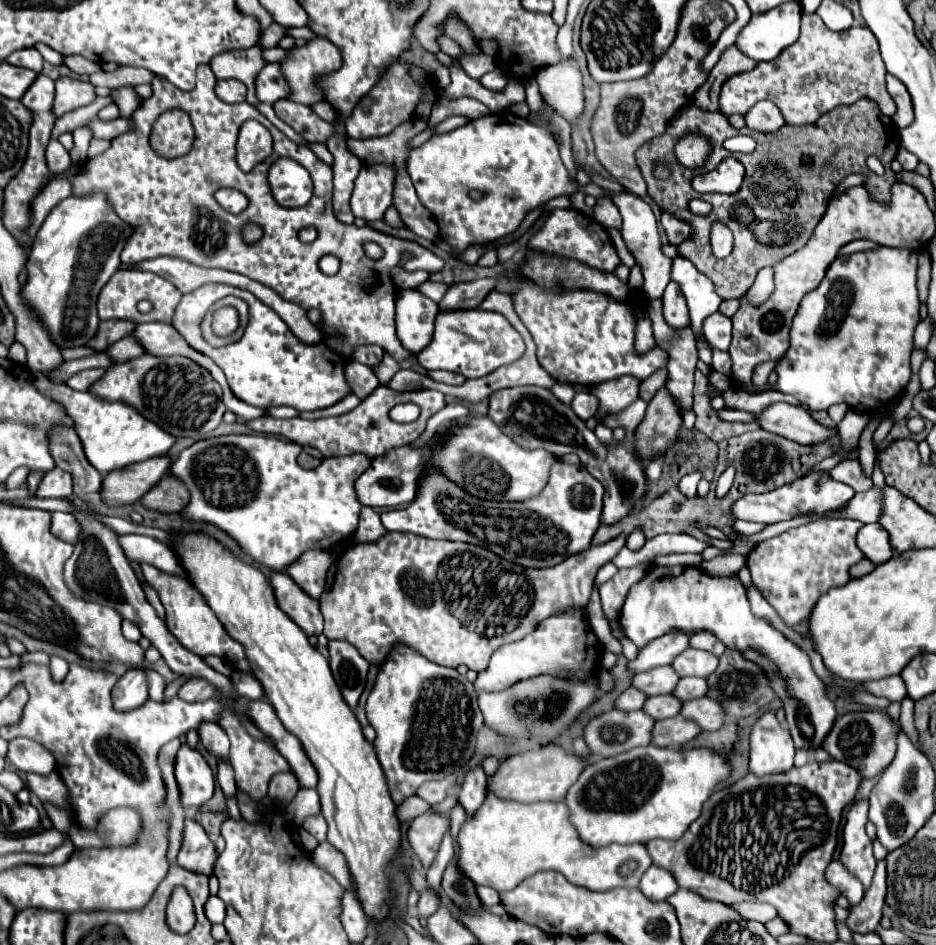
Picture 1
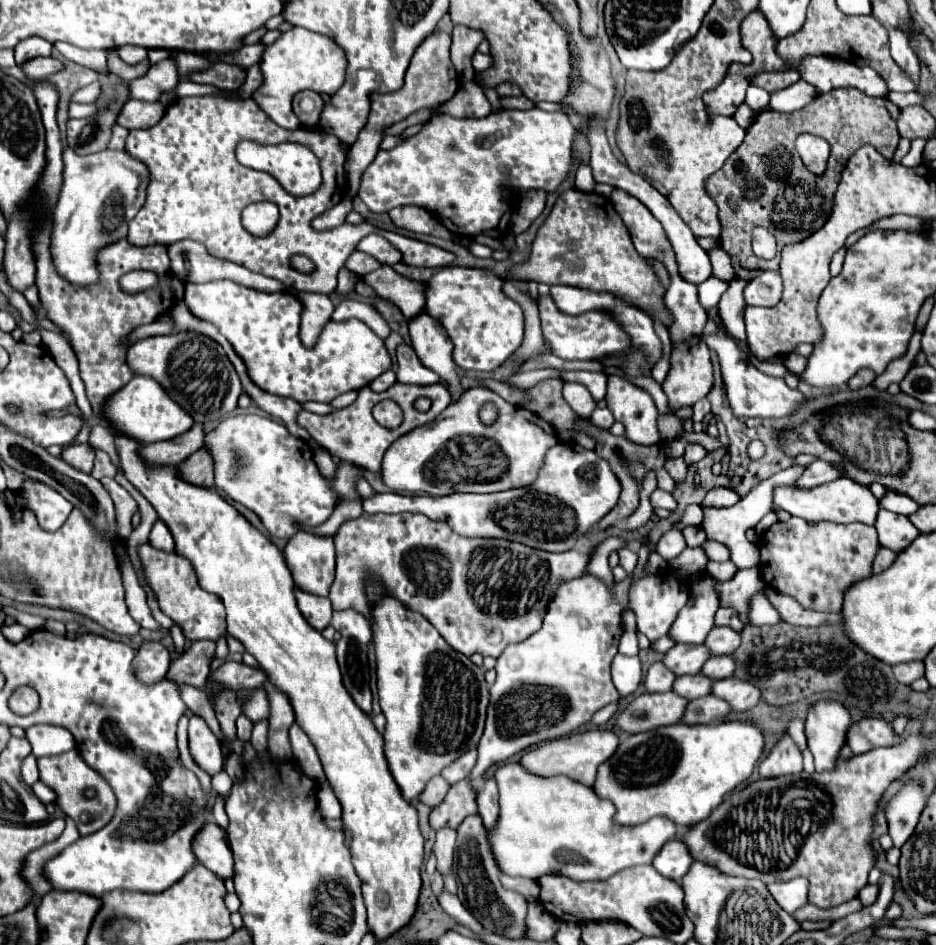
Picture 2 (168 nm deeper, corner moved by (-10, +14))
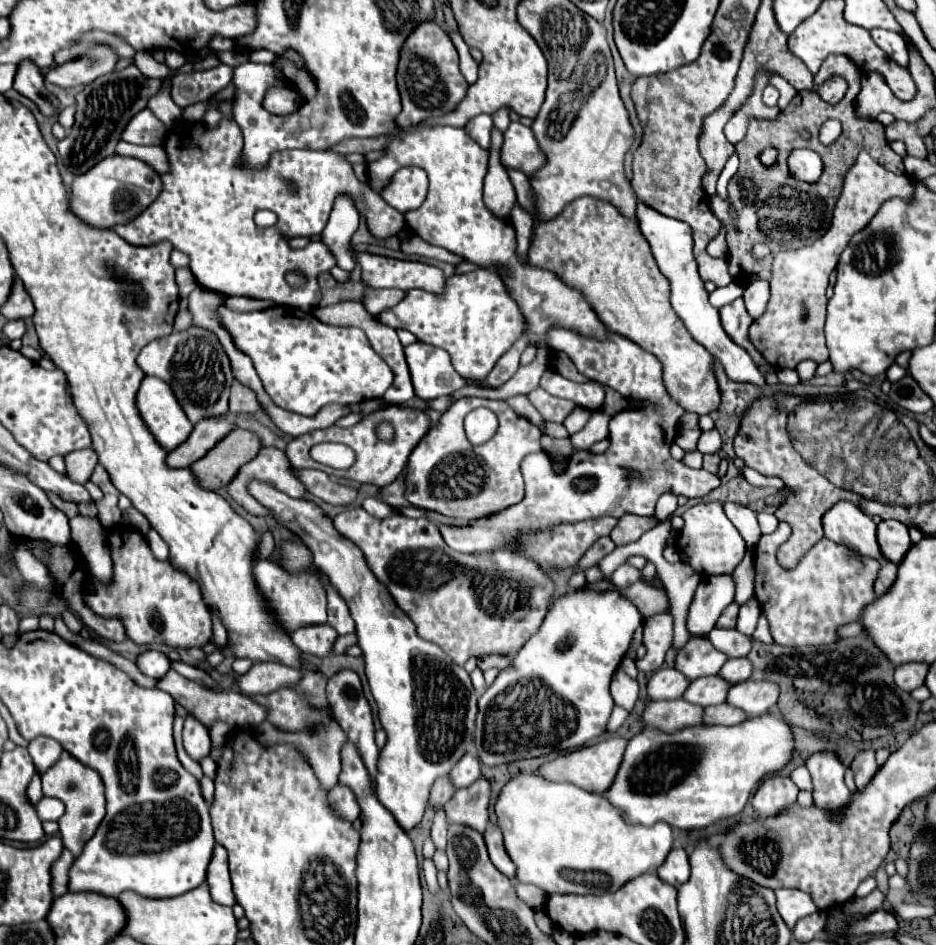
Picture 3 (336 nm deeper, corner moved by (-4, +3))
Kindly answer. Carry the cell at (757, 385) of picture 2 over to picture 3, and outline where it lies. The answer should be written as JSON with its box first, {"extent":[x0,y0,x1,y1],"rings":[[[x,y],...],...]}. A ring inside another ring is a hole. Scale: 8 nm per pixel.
{"extent":[636,201,764,385],"rings":[[[638,201],[636,207],[636,217],[640,223],[640,231],[644,233],[644,237],[648,239],[650,247],[652,247],[652,255],[660,267],[660,271],[670,279],[672,283],[672,307],[676,311],[676,315],[684,321],[684,325],[688,327],[690,335],[704,345],[724,367],[726,375],[732,381],[744,381],[744,383],[754,383],[754,385],[764,385],[764,375],[758,371],[758,367],[754,365],[752,357],[746,353],[746,349],[742,349],[740,345],[736,345],[724,331],[724,327],[720,325],[720,317],[718,317],[718,309],[710,305],[708,301],[708,291],[704,289],[704,281],[700,279],[698,273],[698,263],[694,259],[694,239],[692,239],[692,229],[678,221],[678,219],[670,219],[662,213],[658,213],[652,207],[646,207],[646,203]]]}

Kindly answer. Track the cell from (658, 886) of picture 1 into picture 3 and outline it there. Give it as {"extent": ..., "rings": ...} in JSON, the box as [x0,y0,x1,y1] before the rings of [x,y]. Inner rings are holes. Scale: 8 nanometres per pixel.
{"extent":[658,847,690,887],"rings":[[[674,847],[666,861],[658,867],[658,877],[674,887],[680,887],[688,877],[690,877],[690,865],[688,865],[688,855],[682,847]]]}

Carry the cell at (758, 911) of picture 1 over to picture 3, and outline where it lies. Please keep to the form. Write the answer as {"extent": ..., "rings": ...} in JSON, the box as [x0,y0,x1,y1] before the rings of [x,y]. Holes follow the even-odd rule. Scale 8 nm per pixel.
{"extent":[776,889,818,929],"rings":[[[778,889],[776,899],[778,899],[778,913],[782,915],[782,919],[790,929],[796,925],[798,919],[818,911],[812,897],[808,893],[802,893],[800,889]]]}

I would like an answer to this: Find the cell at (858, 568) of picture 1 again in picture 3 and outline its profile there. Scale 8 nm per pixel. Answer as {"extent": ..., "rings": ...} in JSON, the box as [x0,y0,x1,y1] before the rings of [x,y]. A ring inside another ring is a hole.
{"extent":[876,561,896,597],"rings":[[[886,561],[882,567],[880,567],[880,575],[878,575],[878,579],[876,579],[876,595],[880,597],[880,595],[884,595],[892,585],[894,585],[894,581],[896,581],[896,565],[894,563],[890,563],[890,561]]]}

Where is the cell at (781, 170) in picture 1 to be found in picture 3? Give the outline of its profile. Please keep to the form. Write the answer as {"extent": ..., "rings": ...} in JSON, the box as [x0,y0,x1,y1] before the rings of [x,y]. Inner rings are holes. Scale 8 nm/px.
{"extent":[710,55,906,281],"rings":[[[830,55],[822,63],[818,75],[842,75],[848,81],[846,97],[838,105],[828,105],[814,91],[802,91],[792,99],[792,103],[784,111],[780,111],[780,115],[776,119],[770,119],[770,121],[768,119],[750,119],[746,137],[736,143],[736,151],[740,155],[740,169],[728,183],[732,207],[728,207],[726,201],[722,201],[718,197],[710,199],[710,205],[718,205],[716,207],[718,219],[728,227],[728,255],[730,255],[728,263],[730,263],[730,273],[734,275],[736,281],[738,281],[738,269],[742,269],[750,277],[770,279],[772,259],[770,257],[756,259],[752,255],[754,243],[766,243],[770,247],[770,251],[776,253],[776,251],[784,251],[784,249],[798,249],[798,247],[812,245],[816,239],[820,239],[826,233],[826,229],[830,227],[830,221],[832,221],[834,205],[836,205],[842,185],[844,185],[844,175],[854,165],[854,161],[862,149],[868,151],[870,157],[876,159],[884,169],[888,169],[896,175],[906,173],[902,157],[890,149],[890,145],[884,137],[884,125],[878,121],[862,121],[854,115],[854,99],[860,91],[860,77],[862,77],[860,69],[842,55]],[[832,117],[842,121],[842,135],[832,145],[822,145],[818,141],[820,125]],[[798,129],[810,131],[812,139],[800,141],[802,145],[798,145]],[[766,147],[776,147],[780,153],[778,163],[774,167],[764,167],[760,163],[760,153]],[[798,147],[808,147],[808,149],[814,149],[816,153],[820,153],[822,163],[824,163],[824,173],[816,183],[794,181],[794,177],[790,175],[786,159],[788,159],[788,153]],[[732,209],[738,215],[736,227],[732,225],[732,217],[730,217]]]}

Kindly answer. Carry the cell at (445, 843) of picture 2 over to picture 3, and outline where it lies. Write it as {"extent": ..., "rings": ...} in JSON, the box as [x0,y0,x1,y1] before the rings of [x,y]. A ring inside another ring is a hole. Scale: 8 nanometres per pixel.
{"extent":[432,809,448,849],"rings":[[[436,809],[434,823],[432,823],[432,841],[436,849],[446,849],[446,829],[448,829],[448,823],[446,823],[444,809]]]}

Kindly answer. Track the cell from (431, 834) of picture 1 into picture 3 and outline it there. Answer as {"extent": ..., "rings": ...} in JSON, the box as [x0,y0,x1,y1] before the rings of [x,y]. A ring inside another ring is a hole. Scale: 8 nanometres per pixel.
{"extent":[444,777,490,831],"rings":[[[480,777],[470,787],[458,789],[454,797],[444,805],[448,823],[462,823],[476,831],[484,831],[488,825],[490,805],[490,781]]]}

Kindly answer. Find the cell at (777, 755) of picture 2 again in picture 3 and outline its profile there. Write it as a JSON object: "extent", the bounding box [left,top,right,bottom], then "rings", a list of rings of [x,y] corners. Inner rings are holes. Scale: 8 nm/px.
{"extent":[752,777,798,817],"rings":[[[768,777],[752,797],[752,807],[756,817],[774,817],[796,803],[798,787],[790,781],[790,777]]]}

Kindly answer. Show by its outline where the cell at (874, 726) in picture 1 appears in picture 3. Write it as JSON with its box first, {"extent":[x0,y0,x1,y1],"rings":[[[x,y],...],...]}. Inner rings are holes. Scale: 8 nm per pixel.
{"extent":[850,749,878,791],"rings":[[[872,749],[870,751],[860,751],[856,755],[856,759],[852,761],[850,769],[854,771],[854,781],[856,781],[858,791],[864,789],[870,783],[870,777],[874,777],[874,771],[878,771],[876,769],[876,759],[874,759],[874,751]]]}

